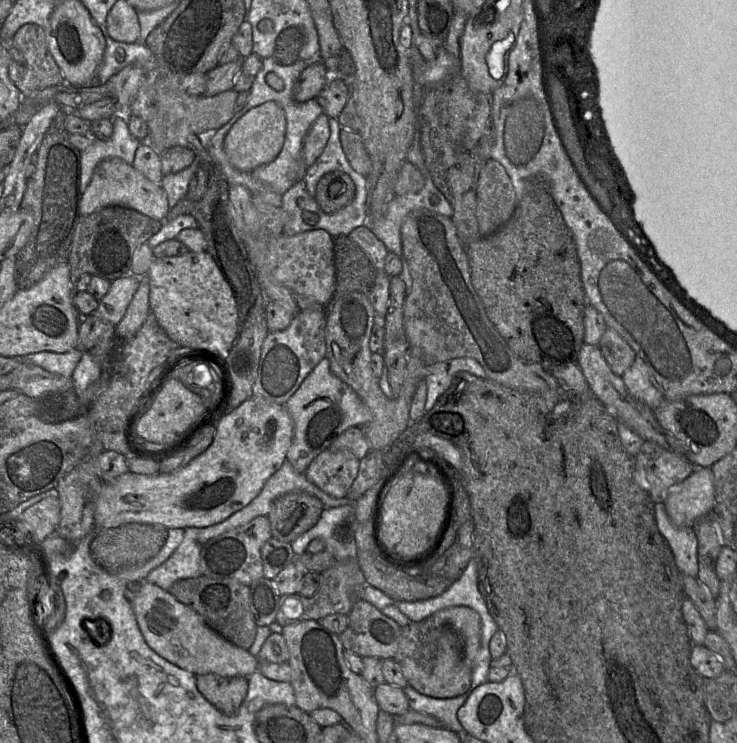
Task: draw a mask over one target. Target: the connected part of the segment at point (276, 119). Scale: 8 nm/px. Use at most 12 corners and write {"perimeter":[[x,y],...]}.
{"perimeter":[[251,108],[224,140],[228,161],[252,172],[272,162],[285,136],[283,108]]}

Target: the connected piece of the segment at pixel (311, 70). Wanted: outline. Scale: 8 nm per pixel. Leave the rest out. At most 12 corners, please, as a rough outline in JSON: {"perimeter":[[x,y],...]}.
{"perimeter":[[321,58],[309,62],[293,87],[293,99],[316,97],[330,80]]}

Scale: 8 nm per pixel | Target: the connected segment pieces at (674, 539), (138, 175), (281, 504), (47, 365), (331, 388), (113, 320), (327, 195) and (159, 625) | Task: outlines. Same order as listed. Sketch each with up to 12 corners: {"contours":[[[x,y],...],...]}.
{"contours":[[[664,502],[655,519],[682,575],[698,575],[698,541],[692,528],[676,527]],[[117,157],[97,165],[78,209],[108,206],[159,221],[170,210],[162,186]],[[281,495],[267,516],[272,537],[292,542],[318,522],[320,499]],[[79,349],[42,351],[19,357],[49,372],[71,377]],[[326,357],[285,407],[298,473],[371,413]],[[133,274],[111,281],[93,315],[116,326],[139,286]],[[342,171],[325,173],[315,200],[335,213],[355,197],[355,184]],[[142,581],[147,645],[194,675],[248,677],[259,662],[196,611]]]}

